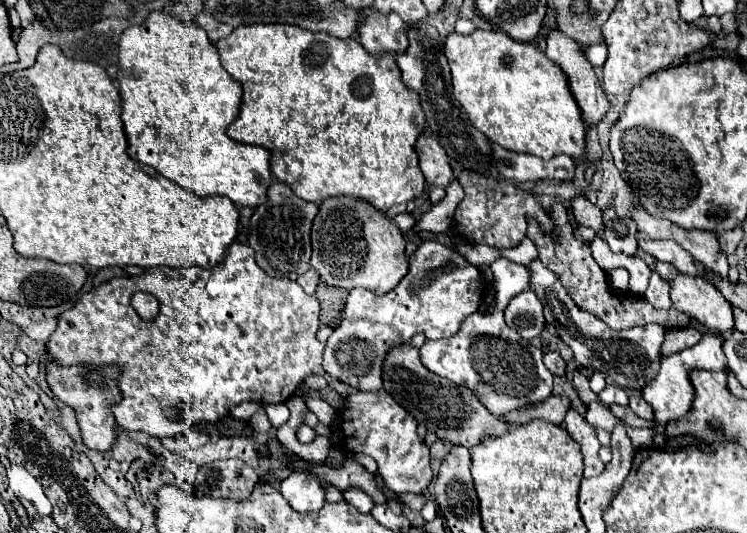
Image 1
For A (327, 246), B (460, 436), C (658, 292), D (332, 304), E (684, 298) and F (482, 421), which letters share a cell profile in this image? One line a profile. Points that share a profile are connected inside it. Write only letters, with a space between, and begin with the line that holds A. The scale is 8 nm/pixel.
A
B F
C
D
E

